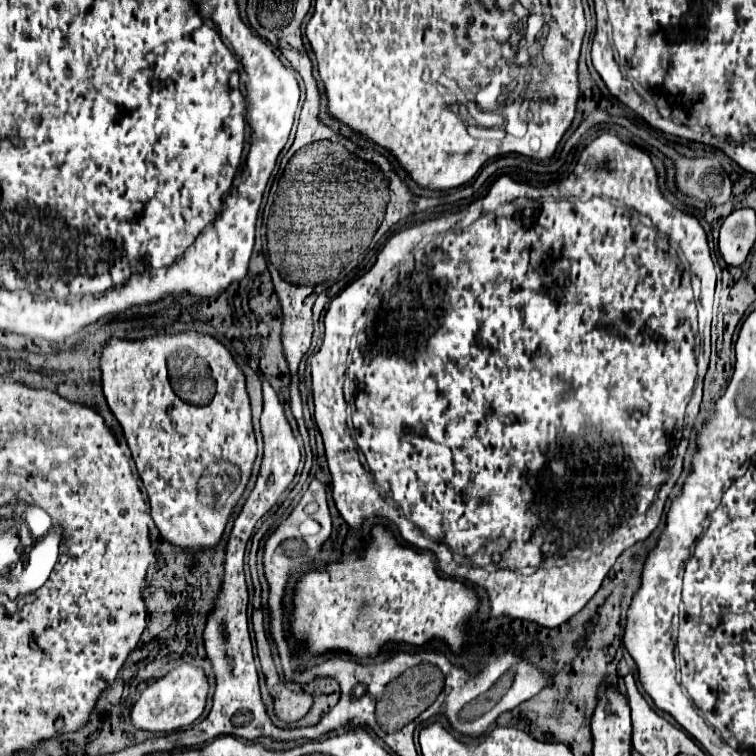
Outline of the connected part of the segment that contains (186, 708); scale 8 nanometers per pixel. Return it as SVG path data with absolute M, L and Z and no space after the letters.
M184 663L176 669L172 669L166 677L158 679L150 687L144 689L144 693L138 697L138 701L132 705L130 721L136 729L152 731L152 733L172 733L180 727L192 725L204 711L208 695L208 681L196 665Z

